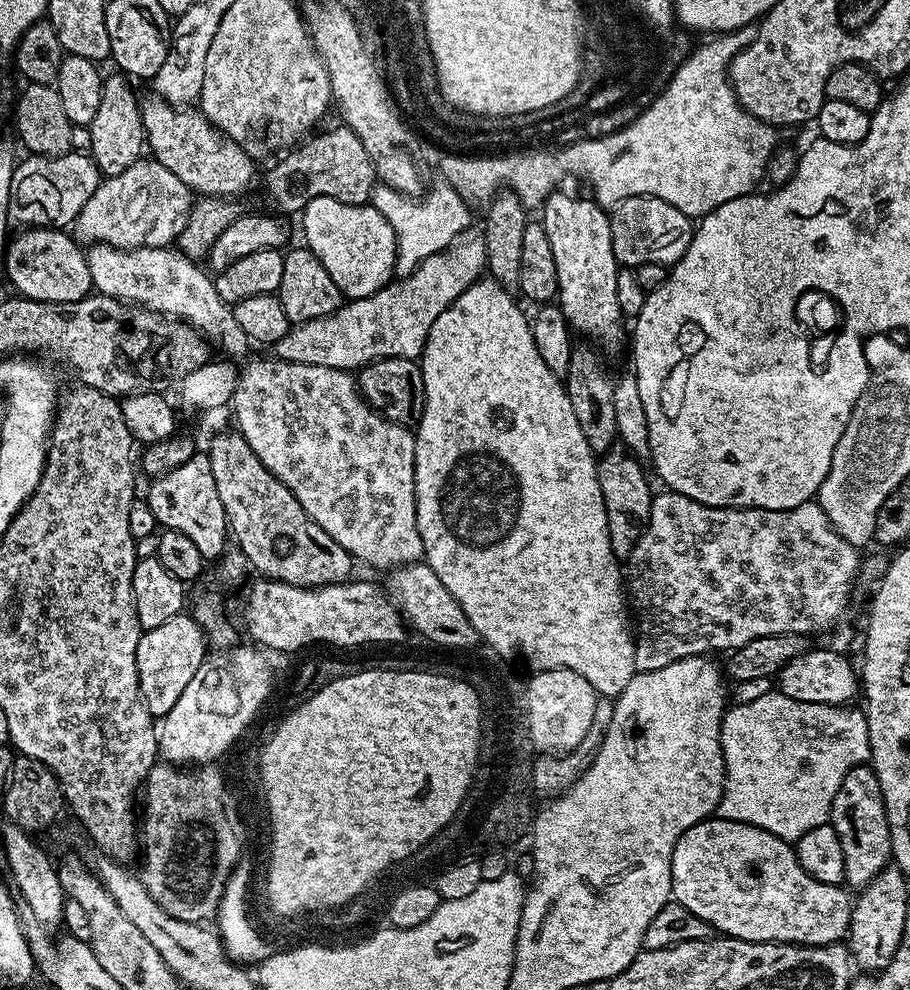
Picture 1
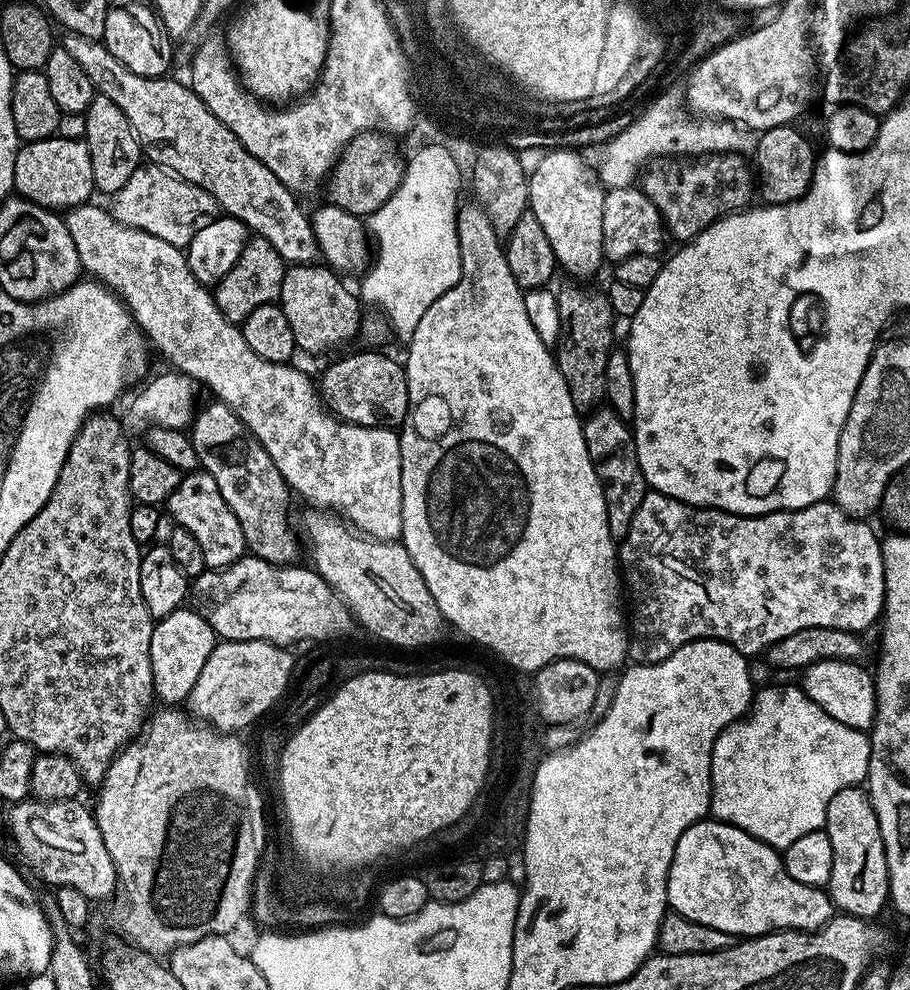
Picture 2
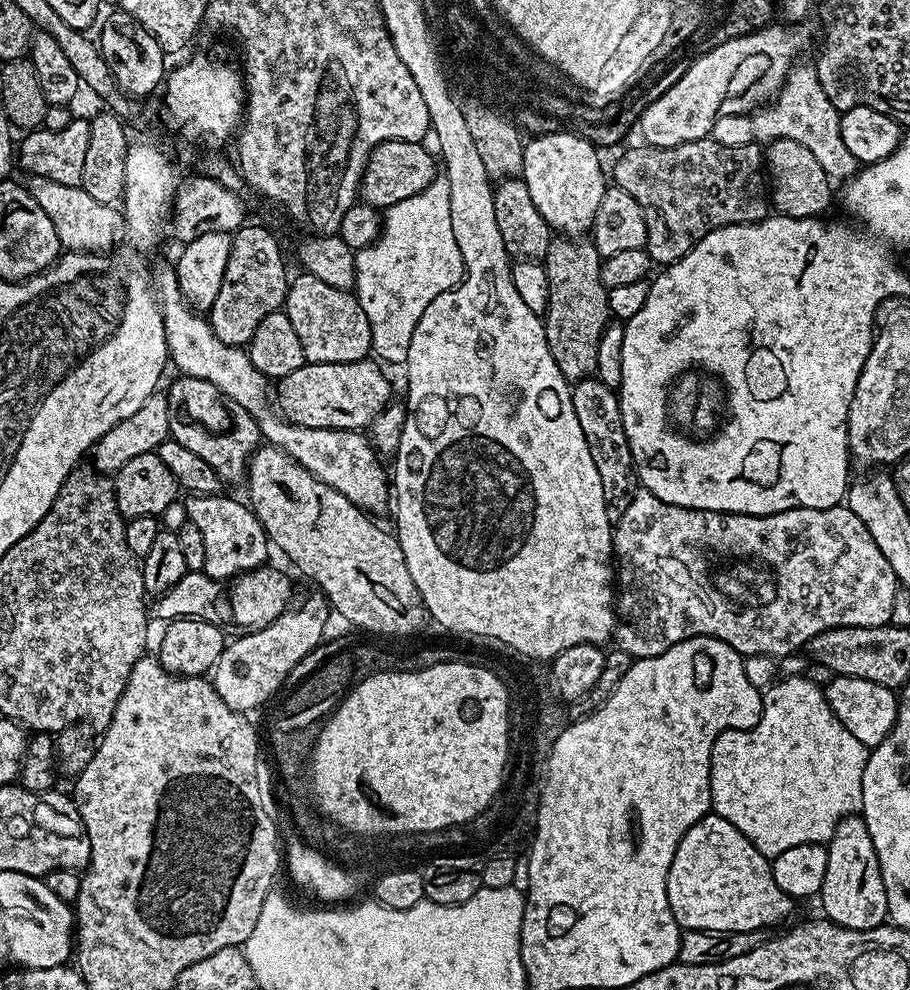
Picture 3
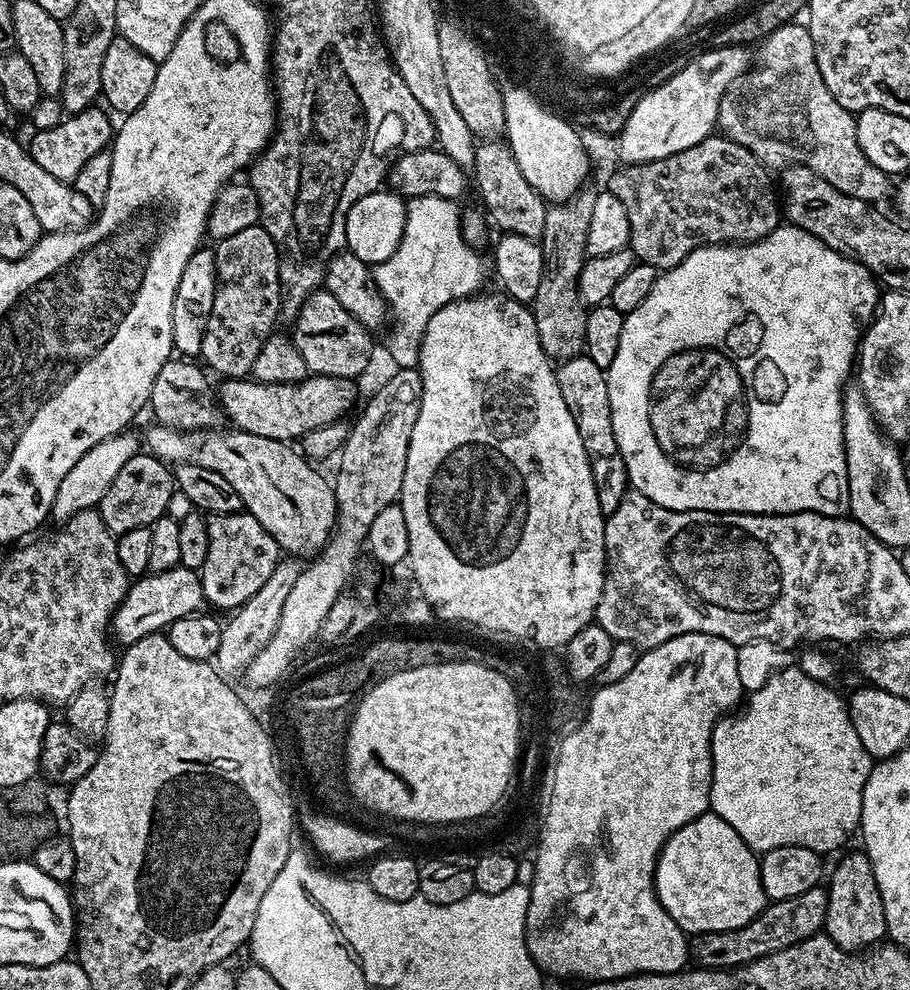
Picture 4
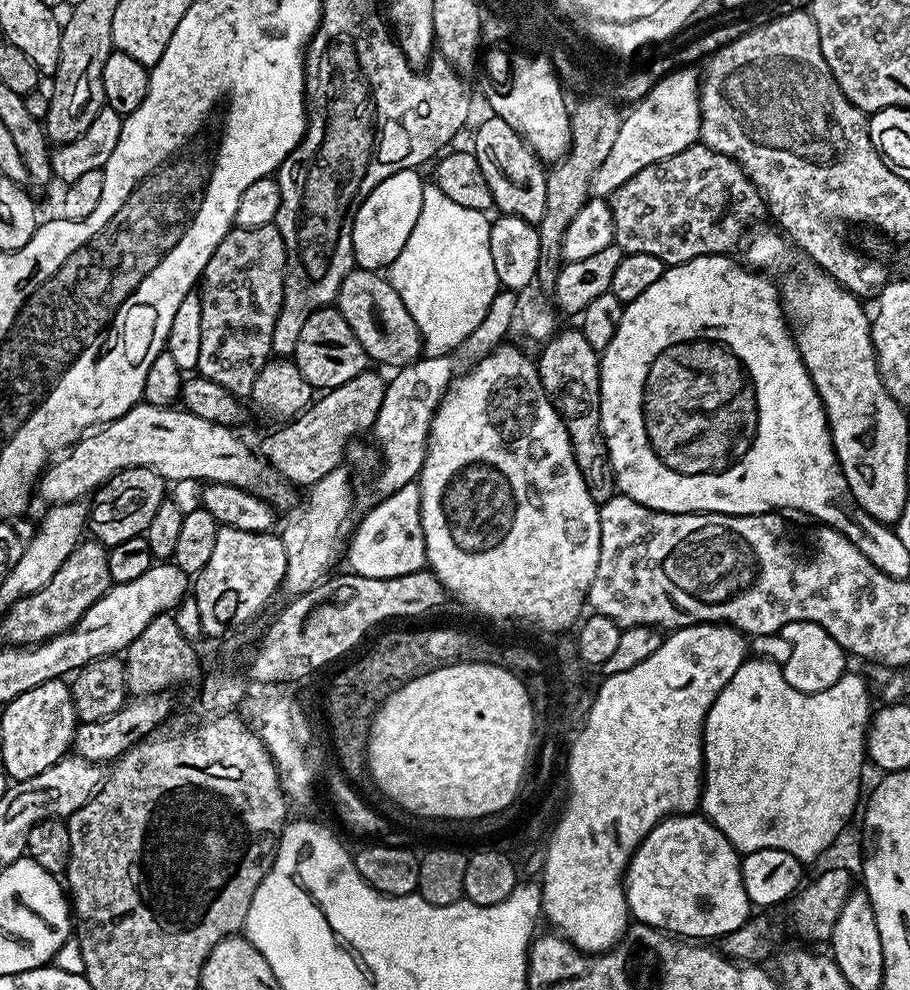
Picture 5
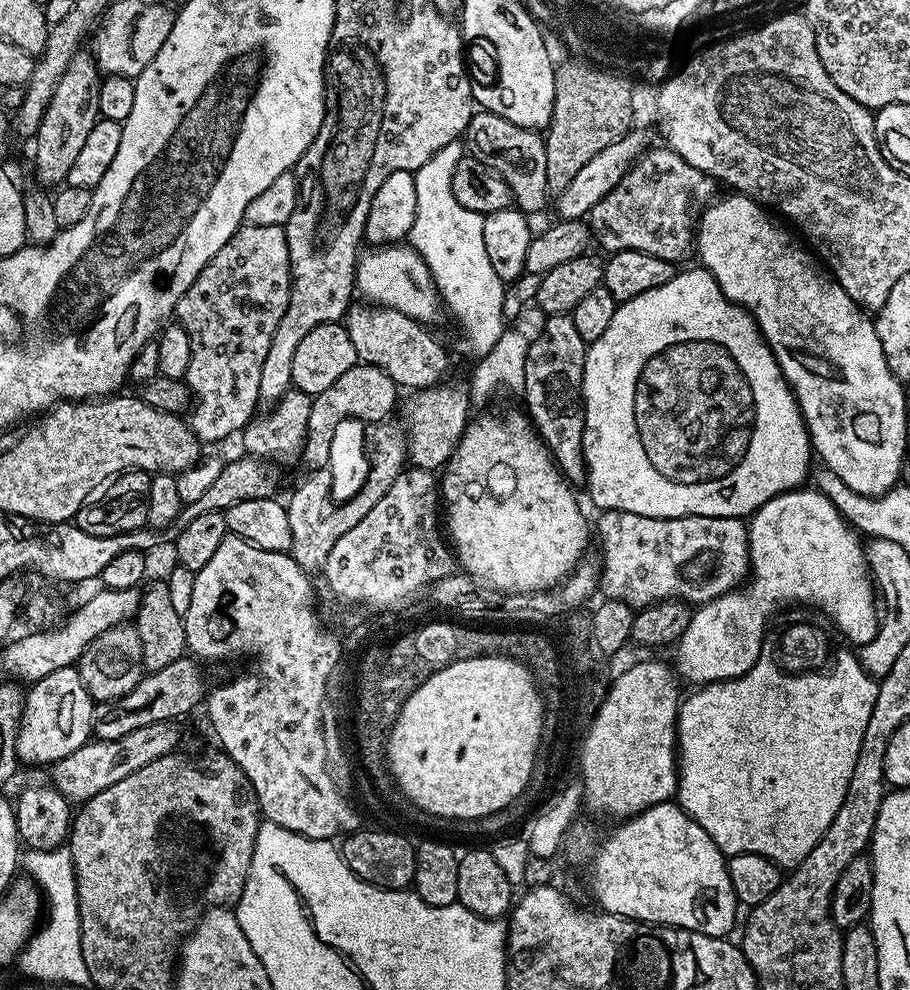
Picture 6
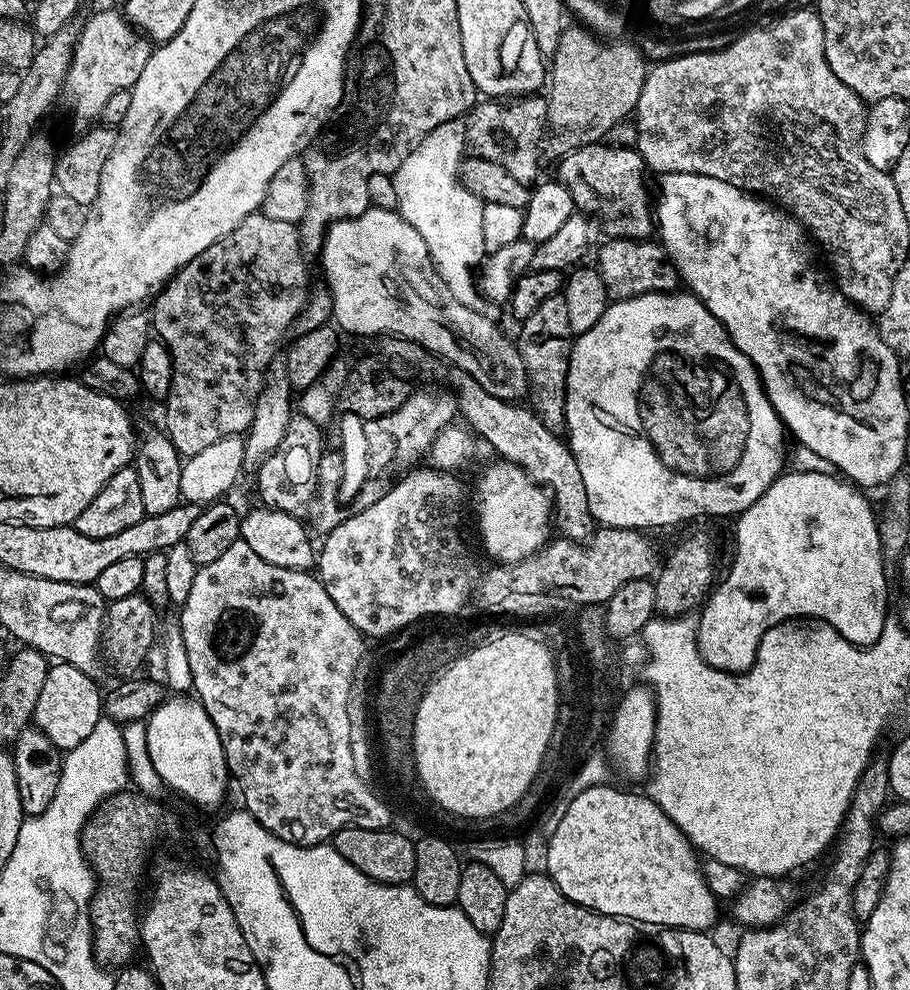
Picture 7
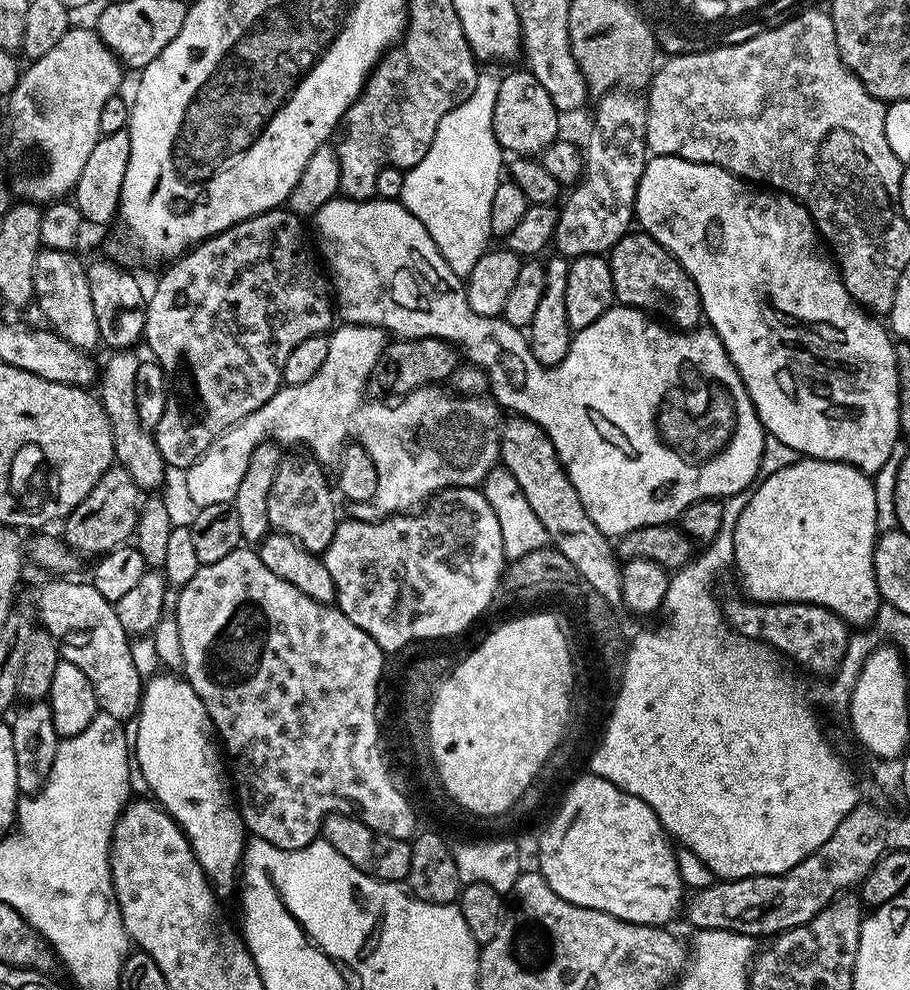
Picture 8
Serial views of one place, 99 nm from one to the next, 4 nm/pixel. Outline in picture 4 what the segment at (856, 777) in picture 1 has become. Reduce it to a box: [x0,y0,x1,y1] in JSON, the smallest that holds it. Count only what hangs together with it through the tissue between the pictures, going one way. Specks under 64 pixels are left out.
[823,850,888,953]

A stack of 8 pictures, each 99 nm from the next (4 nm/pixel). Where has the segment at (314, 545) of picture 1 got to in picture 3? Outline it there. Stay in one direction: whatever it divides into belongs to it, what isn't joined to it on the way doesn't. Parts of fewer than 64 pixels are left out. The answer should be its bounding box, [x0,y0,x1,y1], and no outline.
[166,374,262,484]

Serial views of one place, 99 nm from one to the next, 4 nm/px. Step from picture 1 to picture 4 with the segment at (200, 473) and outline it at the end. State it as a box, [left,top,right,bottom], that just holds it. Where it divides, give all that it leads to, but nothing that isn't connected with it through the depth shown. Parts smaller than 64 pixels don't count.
[198,510,282,610]

